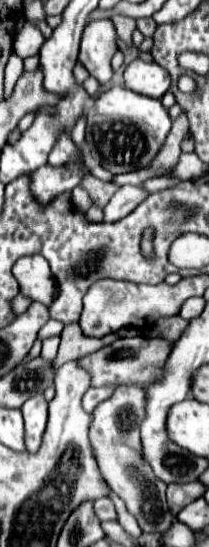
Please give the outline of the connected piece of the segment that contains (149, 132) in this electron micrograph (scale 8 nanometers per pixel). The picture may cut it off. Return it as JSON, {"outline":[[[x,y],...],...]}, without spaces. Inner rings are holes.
{"outline":[[[112,87],[98,95],[94,107],[86,111],[86,143],[90,157],[110,173],[148,169],[162,149],[172,127],[172,119],[160,99],[134,93],[126,87]]]}

